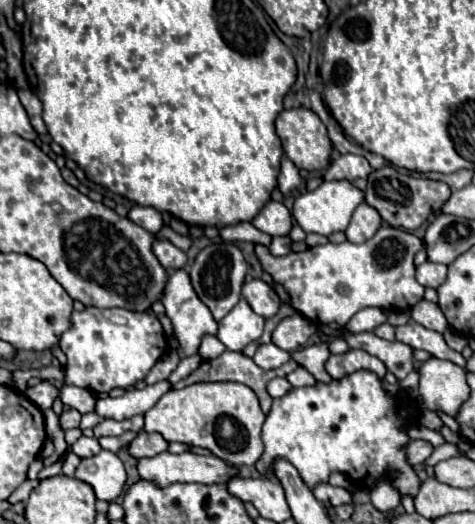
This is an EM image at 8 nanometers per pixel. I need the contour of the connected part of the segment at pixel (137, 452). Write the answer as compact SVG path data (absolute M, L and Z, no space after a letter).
M140 432L132 442L130 442L130 454L134 458L152 458L160 452L168 450L168 442L160 434L148 434Z

